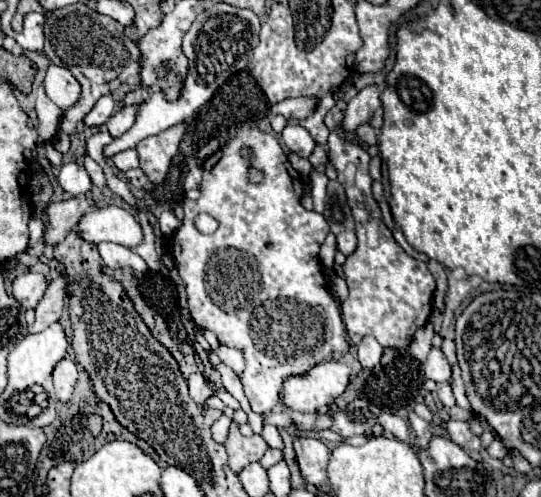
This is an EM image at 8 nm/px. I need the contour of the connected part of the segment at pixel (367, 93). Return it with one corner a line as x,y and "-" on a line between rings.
366,85
354,99
350,99
342,127
348,133
354,133
358,129
358,125
366,123
372,119
374,109
378,109
382,105
380,101
380,89
376,85

